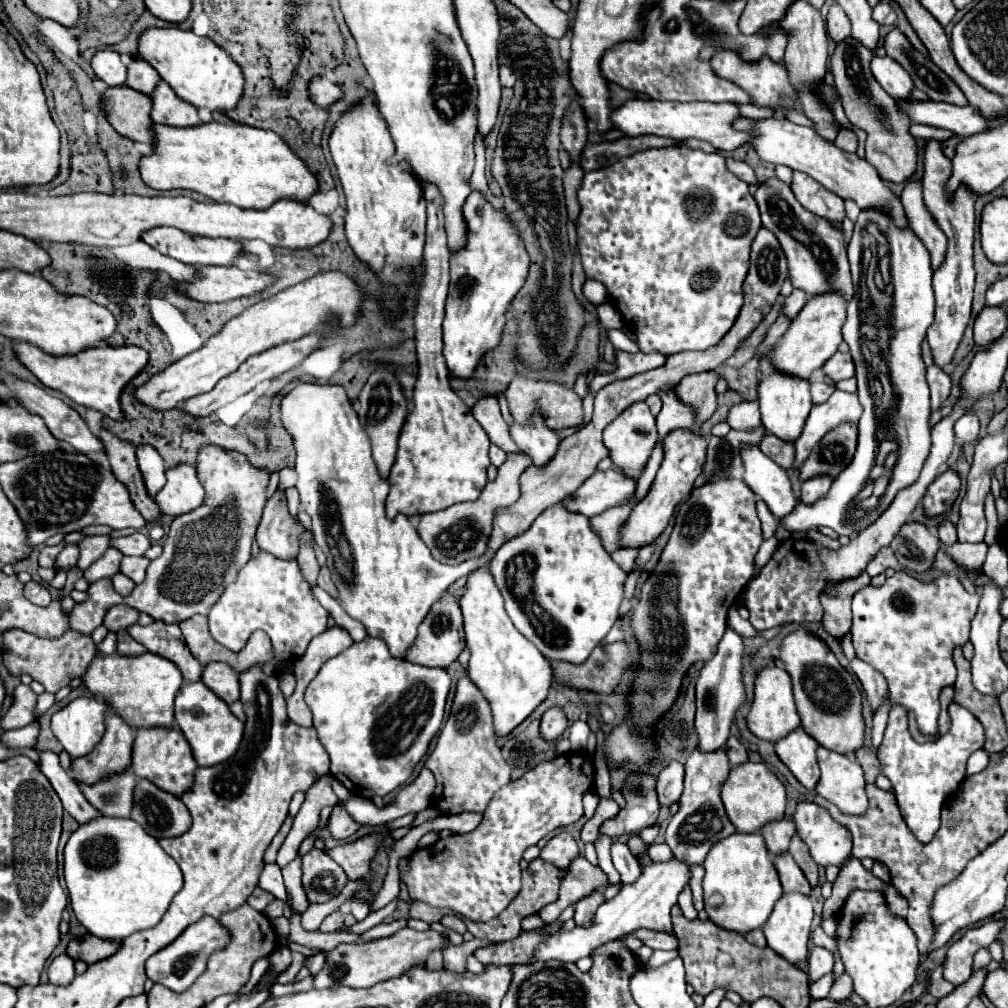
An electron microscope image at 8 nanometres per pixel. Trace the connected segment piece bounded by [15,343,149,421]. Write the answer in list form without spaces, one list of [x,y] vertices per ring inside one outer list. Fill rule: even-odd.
[[[17,343],[15,353],[19,361],[45,385],[55,391],[61,391],[71,401],[93,407],[101,411],[105,417],[111,417],[115,421],[123,421],[123,409],[121,409],[121,393],[125,385],[135,379],[147,365],[149,353],[141,347],[113,347],[113,345],[99,345],[91,347],[87,351],[81,351],[79,355],[67,355],[67,357],[53,357],[45,351],[39,351],[37,347],[31,347],[29,343]]]

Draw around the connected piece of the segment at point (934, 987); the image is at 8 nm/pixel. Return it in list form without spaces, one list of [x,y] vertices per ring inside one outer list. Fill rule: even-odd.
[[[938,966],[933,973],[930,976],[931,979],[931,989],[929,989],[929,993],[934,996],[937,1000],[941,997],[944,997],[953,989],[955,988],[954,985],[952,985],[949,982],[946,982],[945,979],[943,979],[943,966]]]

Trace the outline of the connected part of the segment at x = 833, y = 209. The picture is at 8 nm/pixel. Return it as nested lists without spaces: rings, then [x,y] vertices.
[[[793,171],[791,189],[793,189],[797,201],[811,213],[815,213],[827,221],[843,221],[843,217],[845,217],[843,199],[839,199],[835,193],[827,191],[821,183],[815,183],[815,179],[807,177],[805,173]]]

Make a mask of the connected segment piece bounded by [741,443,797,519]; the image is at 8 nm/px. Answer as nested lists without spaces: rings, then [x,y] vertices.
[[[751,443],[741,445],[741,459],[745,469],[743,481],[749,485],[749,489],[755,491],[755,495],[763,499],[779,519],[789,515],[797,501],[785,469],[781,469],[773,459],[763,455],[757,445]]]

